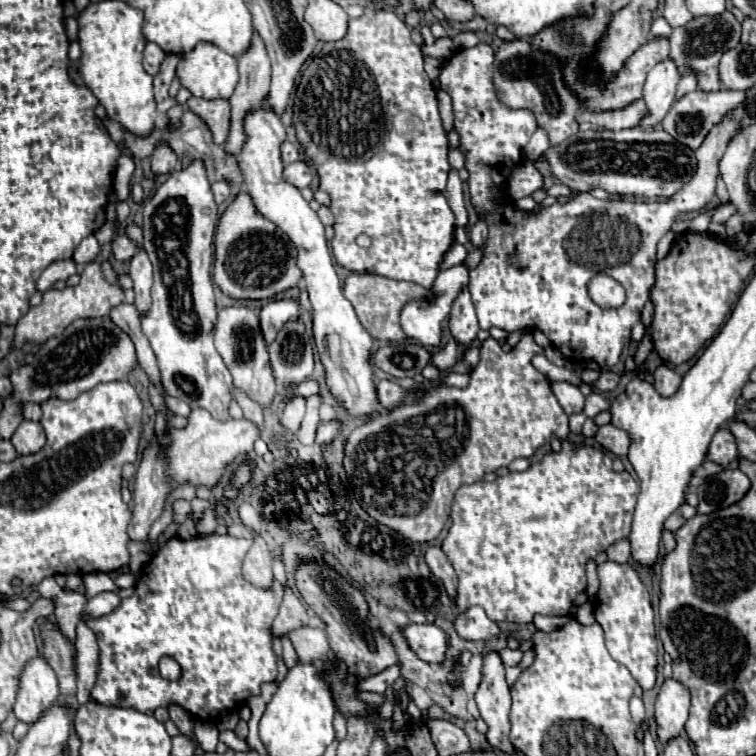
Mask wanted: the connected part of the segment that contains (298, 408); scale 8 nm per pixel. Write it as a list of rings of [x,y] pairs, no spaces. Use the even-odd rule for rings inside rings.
[[[304,397],[292,399],[292,401],[286,405],[284,413],[282,413],[282,425],[284,425],[288,431],[296,433],[296,431],[300,429],[300,423],[302,423],[302,419],[304,419],[304,413],[306,413],[306,399],[304,399]]]

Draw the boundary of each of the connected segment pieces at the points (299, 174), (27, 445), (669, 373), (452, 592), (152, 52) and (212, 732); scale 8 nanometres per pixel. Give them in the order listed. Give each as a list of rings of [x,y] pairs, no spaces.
[[[302,161],[290,163],[290,165],[284,169],[282,177],[286,177],[286,181],[290,181],[290,185],[294,185],[294,187],[298,187],[298,189],[308,187],[310,181],[312,181],[310,167],[308,167],[306,163],[302,163]]]
[[[24,419],[20,423],[20,427],[14,431],[14,435],[10,437],[10,441],[20,455],[32,455],[44,447],[46,435],[44,435],[44,429],[40,423]]]
[[[664,363],[656,367],[656,371],[654,371],[654,387],[656,387],[656,391],[660,395],[664,395],[664,397],[674,395],[676,389],[680,387],[680,383],[682,383],[682,377],[672,367],[668,367]]]
[[[432,545],[432,547],[428,547],[428,551],[424,553],[424,557],[426,557],[426,563],[428,563],[430,571],[434,573],[434,577],[438,577],[438,579],[444,583],[448,595],[450,595],[452,601],[454,601],[454,597],[456,597],[458,577],[456,577],[454,567],[448,563],[446,555],[442,553],[442,549],[436,547],[436,545]]]
[[[146,43],[146,49],[144,49],[144,69],[150,75],[156,75],[158,69],[160,69],[160,63],[164,59],[164,55],[166,53],[156,43]]]
[[[201,720],[194,723],[194,733],[201,747],[206,752],[214,752],[219,742],[219,731],[216,725]]]

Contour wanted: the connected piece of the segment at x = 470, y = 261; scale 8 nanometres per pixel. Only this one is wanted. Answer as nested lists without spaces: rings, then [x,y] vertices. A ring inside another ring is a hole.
[[[466,245],[466,249],[468,249],[468,257],[466,257],[466,265],[470,267],[470,269],[474,269],[480,261],[482,261],[482,257],[484,257],[484,253],[478,249],[478,247],[474,247],[474,245]]]

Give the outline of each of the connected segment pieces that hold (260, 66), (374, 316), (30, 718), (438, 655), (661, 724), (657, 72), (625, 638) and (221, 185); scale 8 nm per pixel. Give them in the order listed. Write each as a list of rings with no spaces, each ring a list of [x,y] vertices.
[[[254,35],[250,49],[242,57],[238,57],[238,71],[240,71],[240,81],[236,85],[234,95],[230,97],[230,107],[232,107],[230,135],[224,143],[224,151],[234,157],[238,157],[238,153],[242,151],[242,141],[246,141],[246,133],[242,129],[242,117],[246,117],[246,113],[250,113],[250,109],[258,109],[258,105],[264,105],[266,97],[268,97],[268,89],[270,89],[270,59],[268,59],[266,47],[258,35]]]
[[[352,273],[344,283],[344,295],[354,305],[362,325],[376,341],[392,341],[392,343],[404,343],[406,335],[400,327],[400,311],[402,307],[412,299],[428,299],[430,291],[410,283],[410,281],[394,281],[390,277],[380,277],[374,273]]]
[[[44,657],[30,659],[20,677],[14,715],[18,717],[18,721],[32,725],[50,705],[54,705],[54,701],[60,701],[60,693],[52,667]]]
[[[408,623],[402,627],[402,635],[410,649],[426,663],[442,663],[446,653],[446,633],[432,623]]]
[[[666,679],[656,697],[656,735],[662,745],[666,741],[684,733],[684,723],[688,719],[690,693],[676,679]]]
[[[670,59],[658,63],[648,73],[646,83],[644,83],[644,93],[642,93],[648,115],[644,115],[640,121],[642,129],[658,129],[660,127],[662,117],[666,117],[668,109],[674,103],[678,81],[680,81],[678,67]]]
[[[606,561],[598,567],[600,591],[596,601],[596,621],[602,625],[606,633],[606,647],[614,661],[622,663],[638,685],[648,691],[656,683],[656,627],[654,627],[654,611],[650,605],[650,595],[640,581],[638,573],[630,565],[618,565]]]
[[[216,181],[212,183],[212,193],[214,193],[214,199],[216,203],[224,203],[228,197],[230,197],[230,183],[228,181]]]

